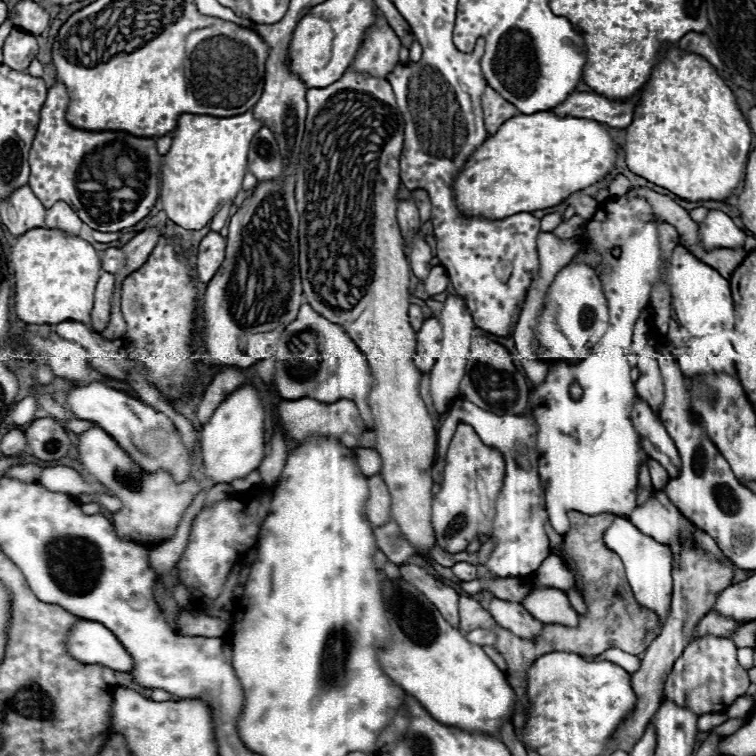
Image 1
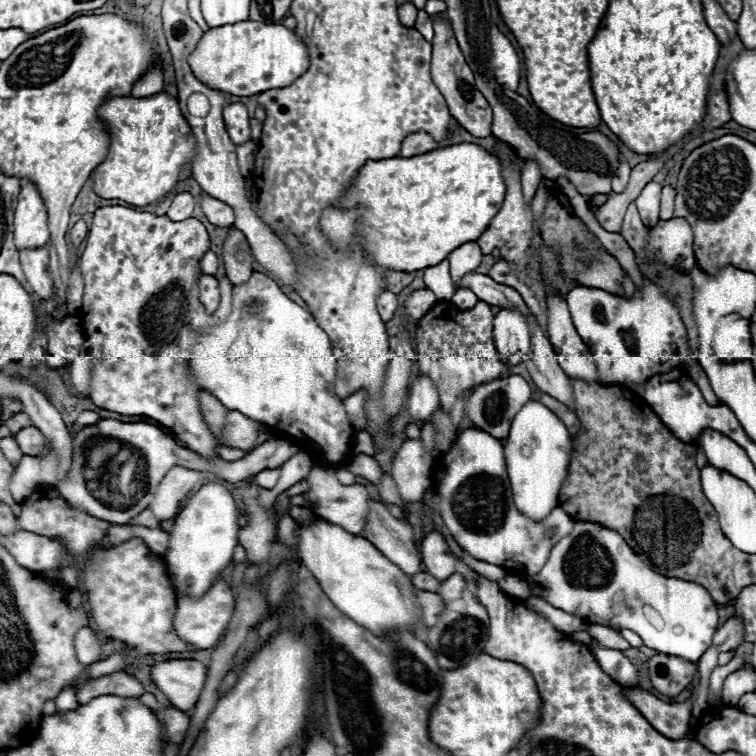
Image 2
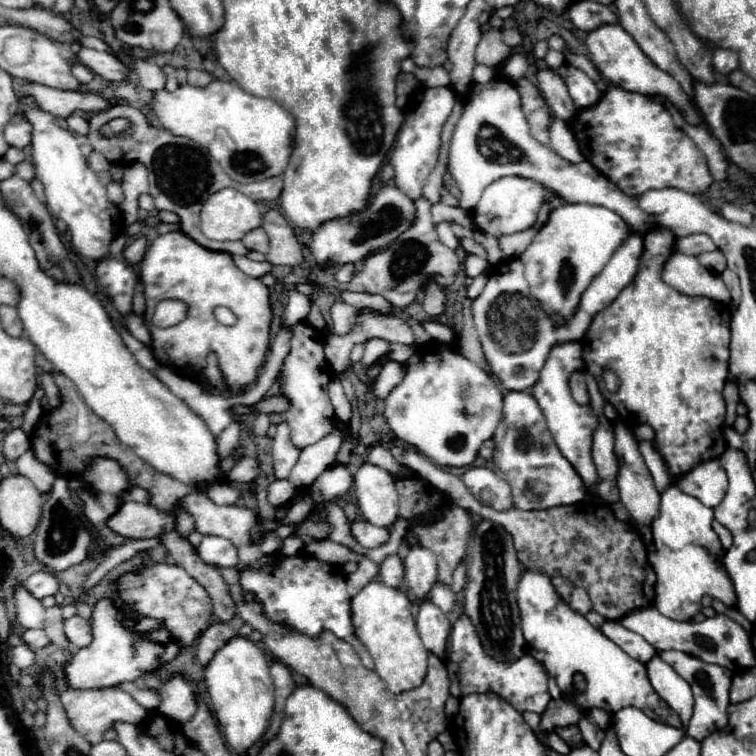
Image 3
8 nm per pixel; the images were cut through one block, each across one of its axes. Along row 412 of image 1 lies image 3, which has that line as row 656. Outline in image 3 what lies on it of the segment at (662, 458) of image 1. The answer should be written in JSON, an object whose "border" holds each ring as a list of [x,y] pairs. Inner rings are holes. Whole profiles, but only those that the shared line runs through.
{"border":[[[606,620],[602,626],[602,632],[614,642],[618,644],[626,654],[630,654],[634,660],[640,660],[642,664],[646,664],[648,660],[652,660],[658,652],[652,644],[648,644],[640,634],[624,628],[620,622],[614,620]]]}

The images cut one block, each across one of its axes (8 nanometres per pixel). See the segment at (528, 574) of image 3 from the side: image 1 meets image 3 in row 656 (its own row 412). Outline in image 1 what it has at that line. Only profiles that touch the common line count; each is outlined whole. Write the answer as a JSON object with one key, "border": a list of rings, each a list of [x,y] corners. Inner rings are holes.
{"border":[[[636,188],[606,202],[586,224],[592,246],[596,246],[600,264],[604,266],[600,270],[600,282],[610,312],[608,332],[578,364],[568,366],[554,362],[546,380],[536,386],[532,394],[532,410],[538,422],[538,470],[546,490],[550,524],[558,534],[568,532],[570,510],[628,518],[636,508],[636,478],[640,462],[646,462],[648,456],[630,418],[636,388],[626,356],[632,346],[634,324],[642,310],[648,308],[654,284],[664,280],[672,296],[676,318],[690,336],[706,336],[720,328],[734,328],[734,304],[728,280],[722,278],[718,270],[712,270],[712,266],[704,266],[704,262],[684,246],[676,246],[670,258],[664,258],[658,240],[660,224],[662,220],[654,214],[650,202],[636,194]],[[618,244],[622,246],[622,256],[614,258],[610,250]],[[572,382],[578,382],[584,390],[580,400],[572,400],[568,394]]]}

